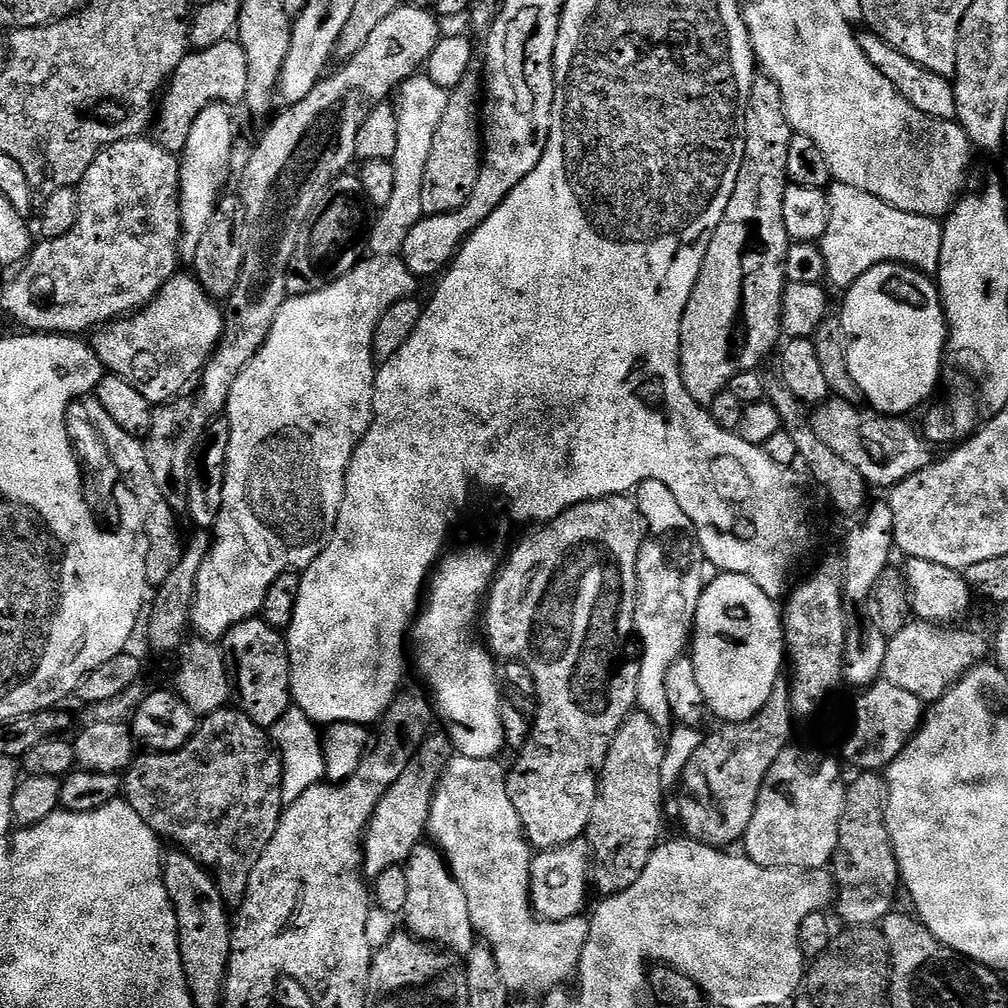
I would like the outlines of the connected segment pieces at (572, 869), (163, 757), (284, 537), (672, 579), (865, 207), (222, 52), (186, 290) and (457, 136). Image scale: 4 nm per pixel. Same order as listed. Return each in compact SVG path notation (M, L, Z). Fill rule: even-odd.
M583 839L564 844L560 848L549 848L532 857L532 869L528 872L528 894L530 908L541 920L569 920L581 915L590 892L590 848Z
M225 706L217 712L207 713L197 723L196 732L182 747L173 752L140 755L132 760L123 773L123 799L127 800L138 818L146 822L146 826L156 831L157 836L165 841L173 840L179 851L211 872L220 888L220 895L229 905L240 905L244 901L250 874L254 866L258 866L258 858L262 858L262 850L270 846L270 838L274 838L274 830L278 830L282 811L281 757L274 751L265 729L259 728L235 707Z
M372 256L365 258L357 264L355 270L338 278L330 286L318 290L314 294L294 296L285 300L282 310L278 310L278 318L274 318L274 326L266 338L266 342L254 354L251 362L238 374L238 382L226 394L228 400L228 449L224 462L224 489L222 490L222 502L216 515L214 531L216 537L212 540L212 549L200 561L198 578L196 579L196 597L192 600L192 615L190 624L196 628L201 637L213 642L219 641L234 625L243 620L253 619L263 609L264 599L270 590L270 586L283 572L303 570L308 567L321 549L321 540L325 535L324 519L329 519L330 514L335 513L340 505L340 496L344 493L344 474L348 469L350 458L354 450L360 444L361 438L366 434L368 425L372 423L372 395L374 394L374 382L376 381L377 365L372 359L372 339L374 330L378 326L378 318L394 302L406 300L417 295L417 277L404 264L403 259L396 256Z
M643 480L636 485L634 497L640 516L648 523L648 537L639 541L636 549L636 619L634 632L644 643L644 653L638 659L635 707L645 712L657 726L670 720L672 711L666 702L665 678L668 667L681 659L689 647L696 622L696 607L706 583L700 569L702 556L689 531L678 502L657 480Z
M833 183L827 189L830 206L830 222L826 226L826 234L820 241L820 249L828 267L827 283L850 286L862 274L874 270L879 264L906 264L925 274L934 274L940 268L942 258L942 234L944 229L939 219L931 216L910 214L906 210L898 210L878 198L874 194L866 194L862 190L854 190L854 186Z
M235 39L218 42L218 46L189 51L188 57L169 79L158 104L158 119L154 124L154 139L168 152L183 153L186 138L194 120L206 106L226 104L236 106L248 94L248 63L242 46Z
M177 274L162 286L158 295L139 312L133 312L119 320L112 320L91 333L90 343L96 357L113 376L123 376L135 384L138 394L153 406L167 404L179 397L192 379L203 373L205 364L212 359L224 338L224 312L215 299L209 296L195 275Z
M469 74L462 78L457 88L448 92L446 114L434 134L434 146L426 162L426 174L422 182L422 210L424 216L437 216L457 212L466 206L466 198L474 194L482 163L482 107L484 86L480 77Z

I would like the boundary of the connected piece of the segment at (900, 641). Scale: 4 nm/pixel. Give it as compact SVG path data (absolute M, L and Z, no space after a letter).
M907 621L900 632L887 639L881 675L883 681L914 694L926 704L933 704L955 684L973 664L983 661L988 644L978 635L952 626L939 626L933 621Z

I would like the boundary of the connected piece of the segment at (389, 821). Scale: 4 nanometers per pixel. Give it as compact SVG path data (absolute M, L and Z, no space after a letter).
M440 734L440 736L431 736L432 735L429 735L427 739L419 745L418 762L420 758L420 768L409 766L405 769L402 776L398 778L398 782L394 782L394 786L390 786L390 790L386 790L382 802L378 802L378 806L370 818L362 841L364 850L362 871L365 877L374 878L378 874L382 874L382 870L390 870L390 866L403 865L413 850L425 839L428 831L430 810L432 809L432 799L436 793L436 787L440 785L440 776L446 770L446 766L451 762L454 755L452 742L448 739L447 735Z

